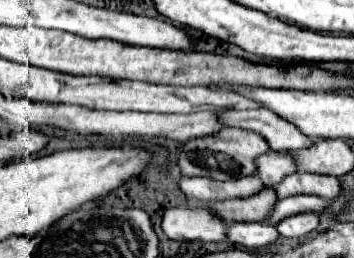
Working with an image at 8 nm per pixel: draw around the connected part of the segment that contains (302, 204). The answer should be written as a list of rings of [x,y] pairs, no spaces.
[[[289,196],[283,200],[277,200],[273,214],[269,218],[269,224],[277,224],[285,220],[287,216],[299,214],[299,212],[315,212],[321,214],[329,206],[329,200],[319,198],[319,196]]]

